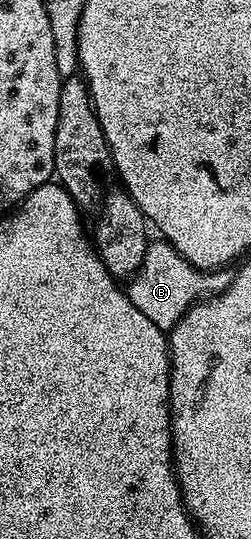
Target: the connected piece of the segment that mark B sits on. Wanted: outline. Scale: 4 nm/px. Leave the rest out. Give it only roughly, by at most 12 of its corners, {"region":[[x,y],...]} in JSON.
{"region":[[148,243],[126,286],[130,304],[165,332],[229,275]]}

